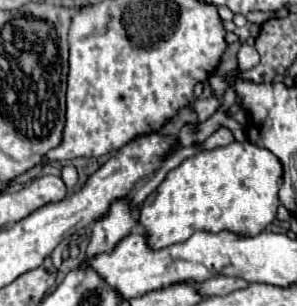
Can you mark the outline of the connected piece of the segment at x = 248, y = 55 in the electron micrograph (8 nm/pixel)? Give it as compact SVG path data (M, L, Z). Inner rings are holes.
M241 44L239 54L237 54L237 60L239 60L239 68L241 68L241 70L249 70L249 68L257 66L257 62L259 62L259 54L257 54L257 50L255 50L253 46L249 46L249 44Z

